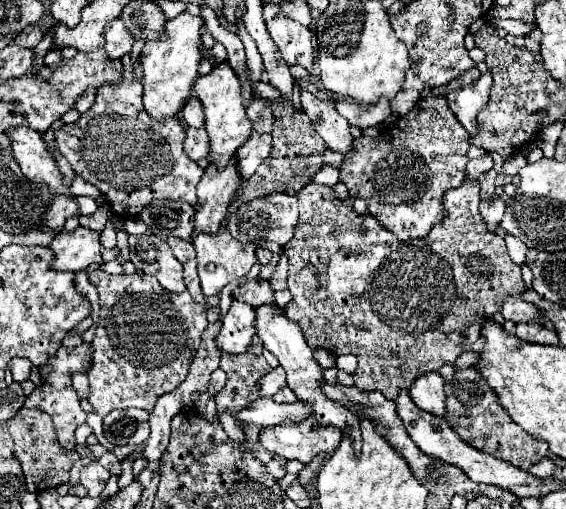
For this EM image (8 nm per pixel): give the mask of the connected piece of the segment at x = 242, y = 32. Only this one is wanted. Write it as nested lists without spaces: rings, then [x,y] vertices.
[[[236,19],[234,25],[238,27],[236,35],[242,39],[242,43],[244,43],[244,47],[246,47],[246,67],[248,67],[248,71],[250,71],[250,81],[252,81],[252,83],[258,83],[258,81],[260,81],[260,73],[264,73],[262,57],[260,57],[260,53],[258,53],[258,49],[256,49],[256,43],[254,43],[252,37],[250,37],[250,33],[246,31],[242,19]]]

